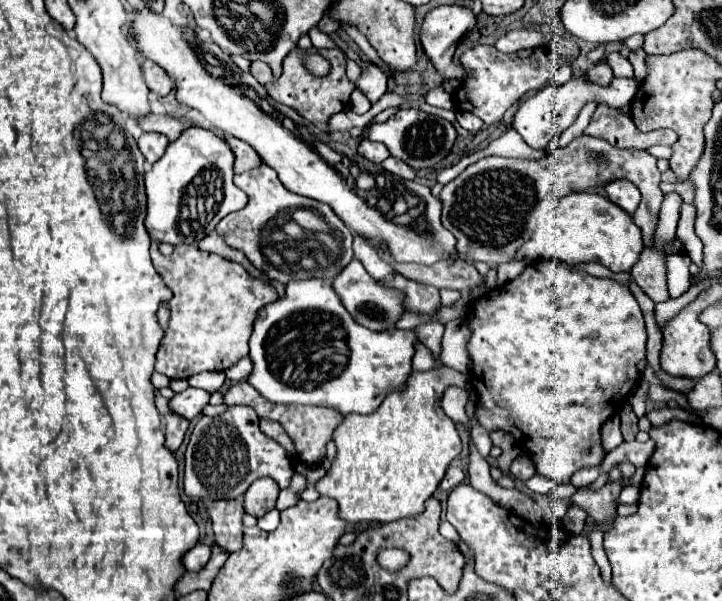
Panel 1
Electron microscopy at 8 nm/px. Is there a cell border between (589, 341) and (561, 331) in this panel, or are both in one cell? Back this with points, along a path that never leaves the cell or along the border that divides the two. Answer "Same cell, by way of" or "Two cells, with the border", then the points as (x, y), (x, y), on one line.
Same cell, by way of (570, 345)

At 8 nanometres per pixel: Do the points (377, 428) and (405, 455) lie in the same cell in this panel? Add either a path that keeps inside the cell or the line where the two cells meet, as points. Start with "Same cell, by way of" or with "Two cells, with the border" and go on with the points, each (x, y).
Same cell, by way of (377, 443), (399, 447)

